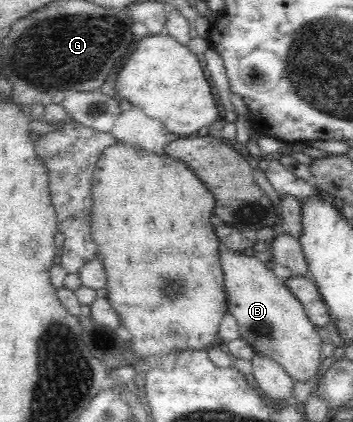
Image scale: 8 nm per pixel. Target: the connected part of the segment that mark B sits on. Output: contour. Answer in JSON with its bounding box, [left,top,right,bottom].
[219,246,321,405]

